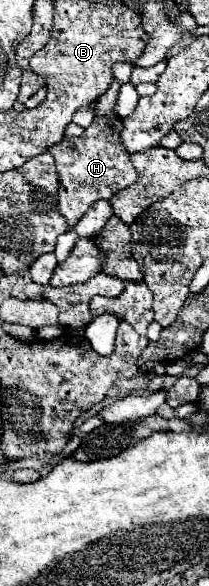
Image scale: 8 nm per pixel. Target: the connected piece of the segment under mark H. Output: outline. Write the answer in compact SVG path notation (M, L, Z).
M117 80L111 82L107 94L97 100L97 112L91 126L79 138L63 138L63 142L51 146L51 154L57 164L59 176L59 212L67 220L69 228L83 218L83 214L101 198L109 200L119 190L135 184L137 170L131 166L129 152L121 142L123 120L115 114L115 104L119 96L121 84Z

